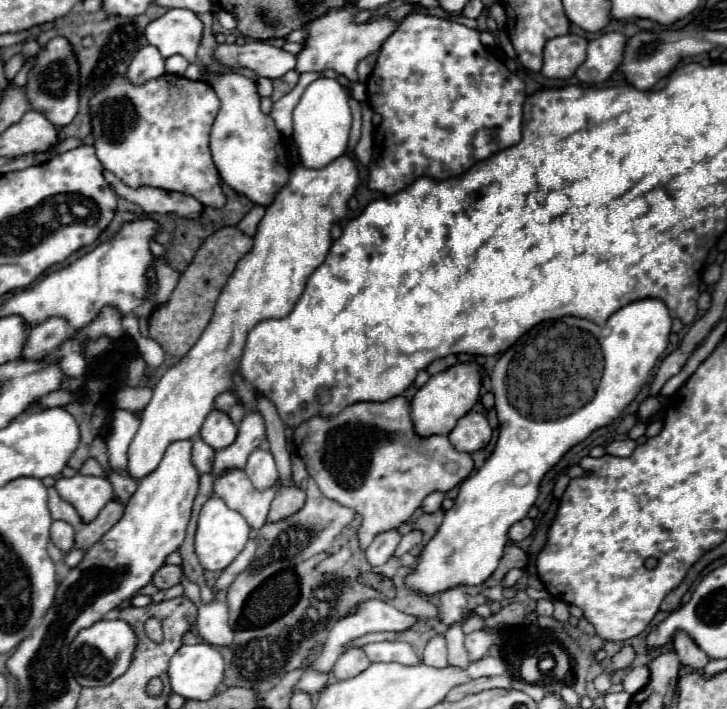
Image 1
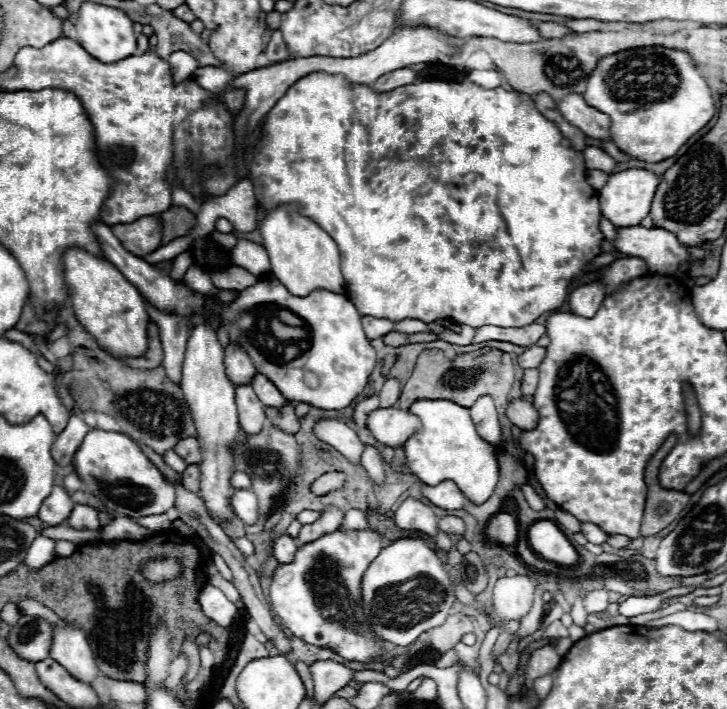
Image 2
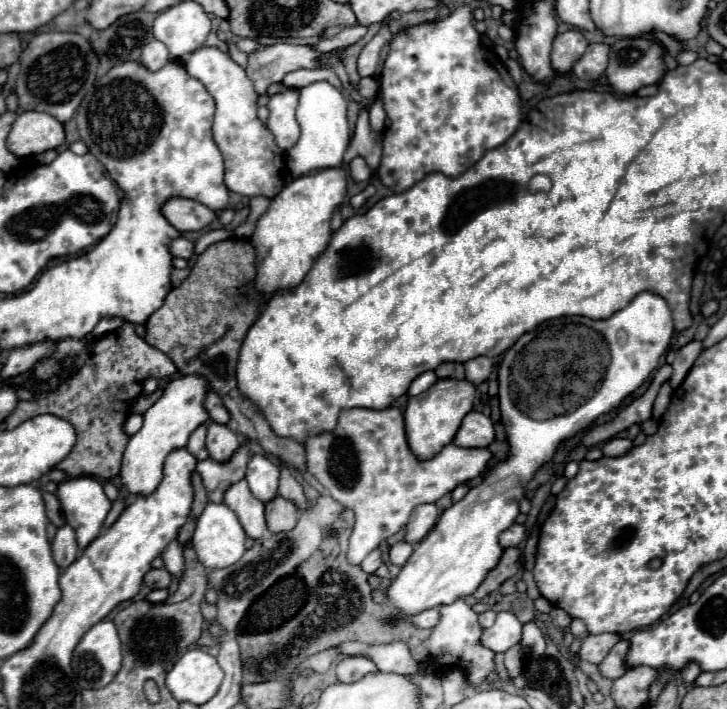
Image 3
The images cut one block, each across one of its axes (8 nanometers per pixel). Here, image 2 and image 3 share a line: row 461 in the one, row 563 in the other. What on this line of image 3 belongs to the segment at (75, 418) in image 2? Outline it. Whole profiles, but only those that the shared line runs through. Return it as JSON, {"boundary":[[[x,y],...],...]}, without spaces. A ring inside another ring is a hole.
{"boundary":[[[70,526],[58,528],[54,540],[52,540],[52,558],[58,568],[66,570],[76,558],[78,558],[78,542],[76,534]]]}

